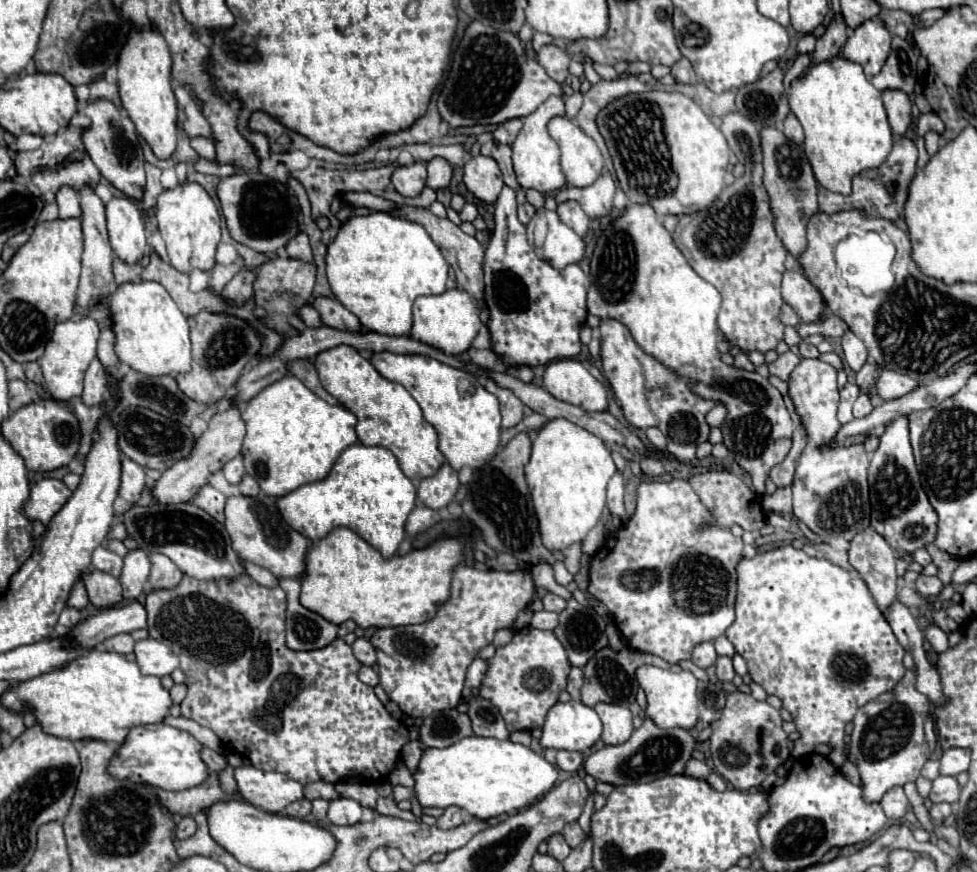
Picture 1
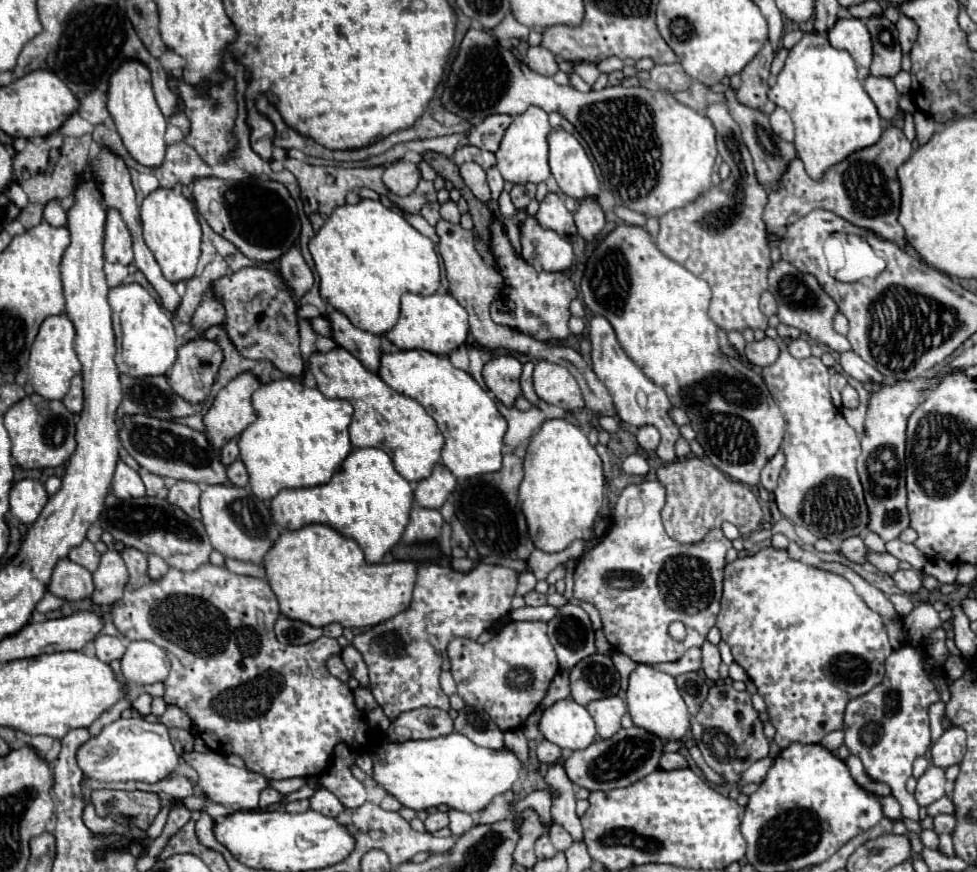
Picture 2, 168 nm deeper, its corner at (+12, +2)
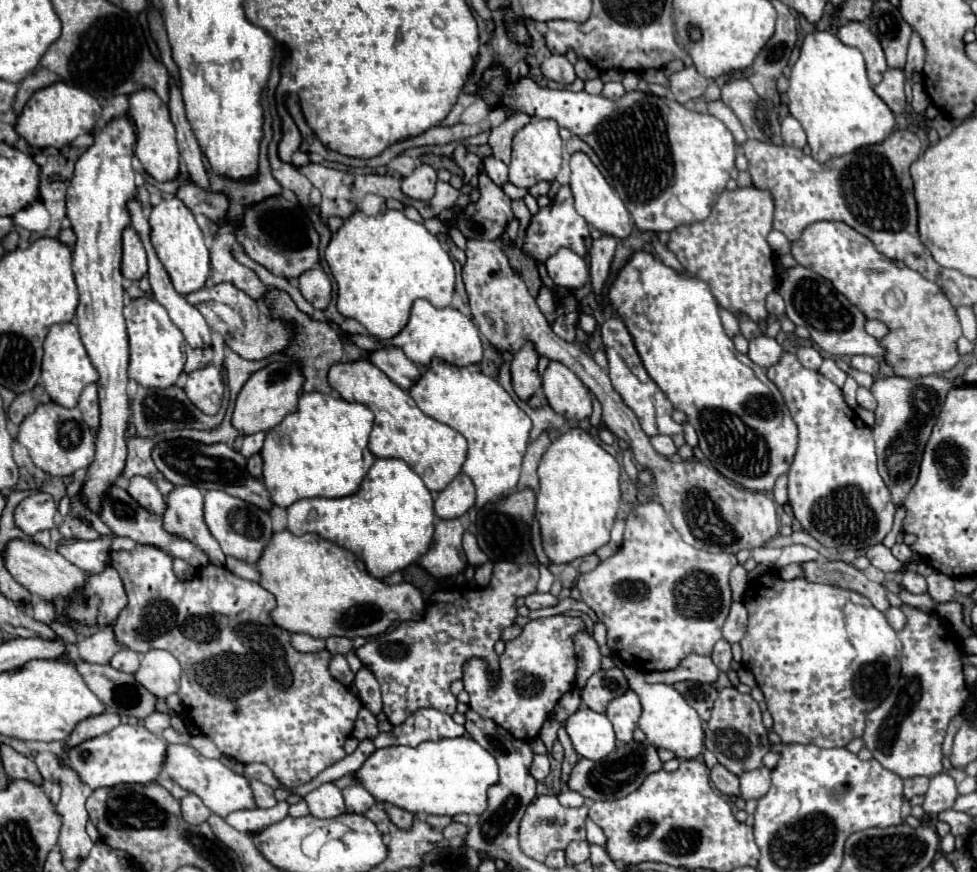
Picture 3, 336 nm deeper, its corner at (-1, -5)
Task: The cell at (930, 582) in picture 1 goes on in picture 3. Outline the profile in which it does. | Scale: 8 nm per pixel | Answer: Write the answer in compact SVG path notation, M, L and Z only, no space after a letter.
M906 570L904 576L902 576L902 586L912 592L912 594L926 594L928 586L926 586L926 578L920 576L918 572L912 572L912 570Z

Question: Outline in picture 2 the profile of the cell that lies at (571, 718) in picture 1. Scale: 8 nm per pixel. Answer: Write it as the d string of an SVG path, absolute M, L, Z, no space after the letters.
M563 699L547 707L539 719L539 731L547 741L573 751L591 745L597 735L589 711L573 699Z

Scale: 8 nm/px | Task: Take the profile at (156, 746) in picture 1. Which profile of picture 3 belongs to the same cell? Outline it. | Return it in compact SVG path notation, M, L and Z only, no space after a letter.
M120 724L114 730L96 736L92 740L84 740L76 746L64 744L64 756L60 762L62 766L72 768L88 788L96 790L102 786L116 786L124 782L140 782L140 784L154 782L162 770L164 754L166 742L162 738L148 732L144 726Z

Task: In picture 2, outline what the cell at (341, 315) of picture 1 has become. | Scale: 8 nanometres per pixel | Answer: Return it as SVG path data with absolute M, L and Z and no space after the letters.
M333 311L331 315L327 315L329 323L331 323L331 337L333 341L347 349L353 357L357 357L359 361L363 361L363 365L371 371L379 369L379 357L381 357L381 339L379 335L367 333L363 329L357 329L355 325L351 325L351 321L341 313L341 311Z

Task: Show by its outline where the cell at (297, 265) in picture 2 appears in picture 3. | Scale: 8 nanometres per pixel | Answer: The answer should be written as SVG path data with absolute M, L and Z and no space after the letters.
M322 268L308 270L298 280L300 280L302 296L316 310L326 310L330 300L332 300L332 284L330 284L330 278L324 274L324 270Z

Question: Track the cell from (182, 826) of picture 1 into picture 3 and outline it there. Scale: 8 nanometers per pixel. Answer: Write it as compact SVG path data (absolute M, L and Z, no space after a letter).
M186 794L180 802L182 802L182 816L188 824L202 824L208 820L210 810L196 794Z

